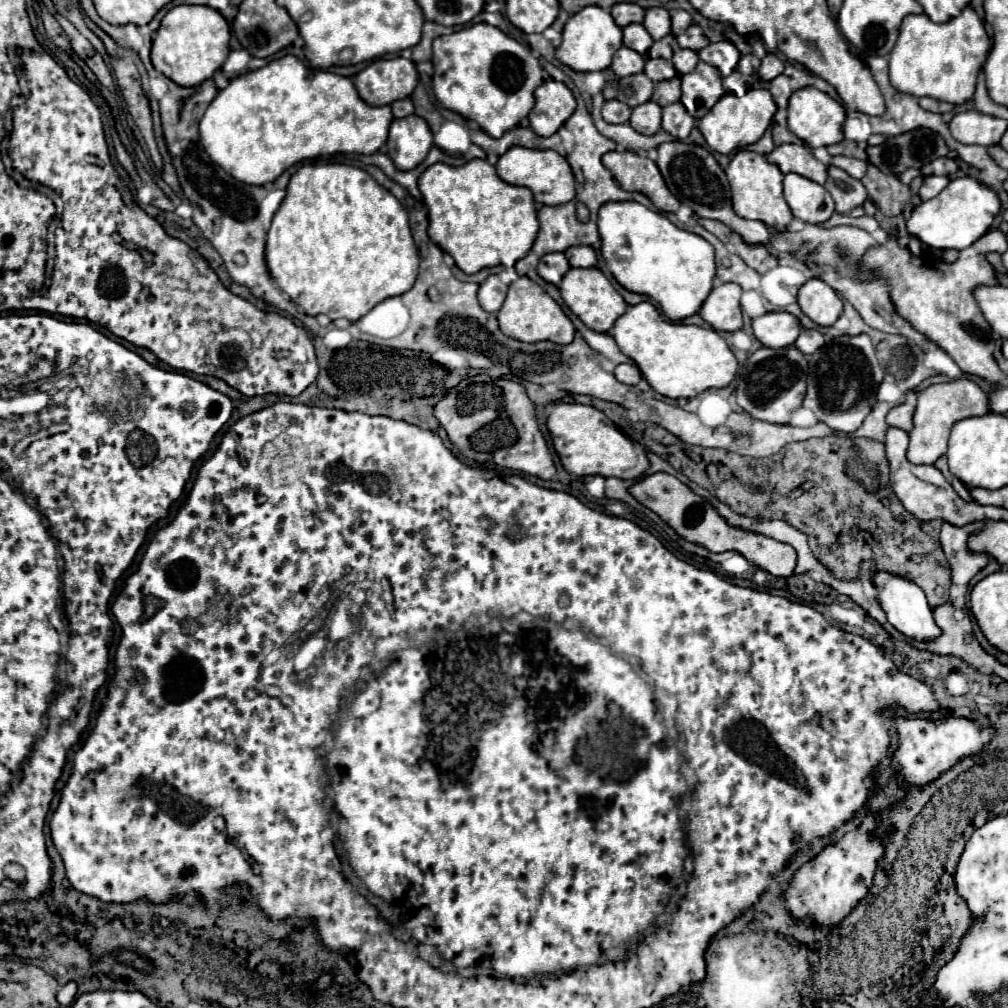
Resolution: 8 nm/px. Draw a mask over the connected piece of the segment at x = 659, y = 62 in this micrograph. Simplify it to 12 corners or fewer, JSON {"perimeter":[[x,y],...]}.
{"perimeter":[[648,59],[644,73],[654,81],[676,77],[672,61]]}

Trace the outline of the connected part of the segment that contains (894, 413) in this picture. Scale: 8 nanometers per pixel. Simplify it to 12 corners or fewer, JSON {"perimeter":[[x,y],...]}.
{"perimeter":[[902,403],[886,415],[890,427],[912,431],[914,405]]}

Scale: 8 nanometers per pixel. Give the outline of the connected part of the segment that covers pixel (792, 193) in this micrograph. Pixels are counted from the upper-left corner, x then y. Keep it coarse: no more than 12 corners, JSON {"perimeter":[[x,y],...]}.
{"perimeter":[[798,173],[784,175],[792,215],[824,223],[830,193]]}

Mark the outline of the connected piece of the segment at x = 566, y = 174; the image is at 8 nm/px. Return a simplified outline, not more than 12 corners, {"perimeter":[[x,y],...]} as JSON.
{"perimeter":[[510,147],[498,175],[542,205],[574,199],[574,173],[556,151]]}

